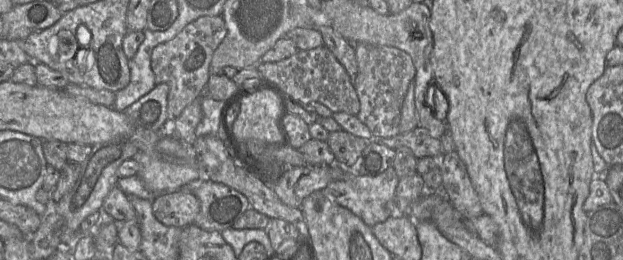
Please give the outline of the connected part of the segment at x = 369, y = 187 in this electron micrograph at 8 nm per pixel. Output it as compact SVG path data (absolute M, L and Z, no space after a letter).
M391 166L376 176L345 177L342 180L333 181L318 191L330 201L349 209L369 227L373 227L392 216L407 217L400 215L397 211L396 189L399 179L394 166Z

